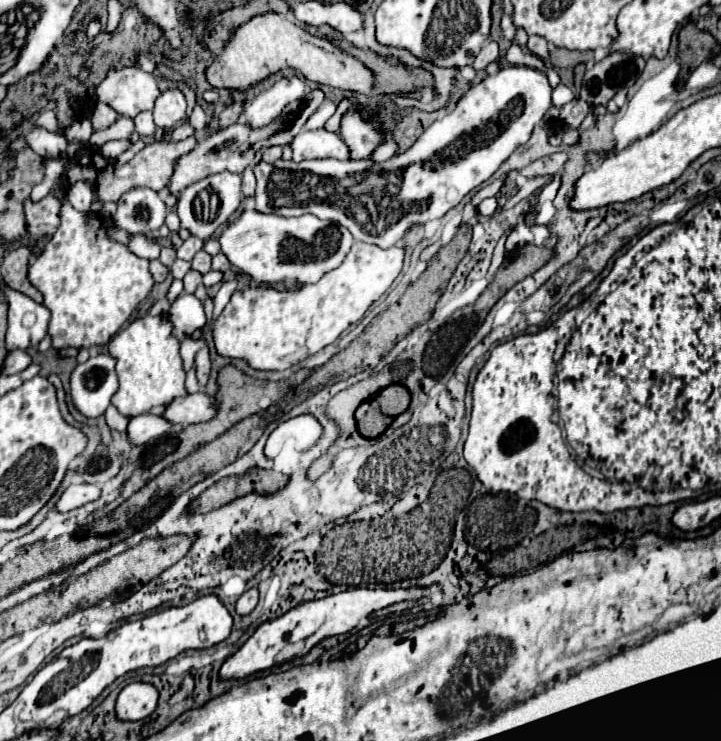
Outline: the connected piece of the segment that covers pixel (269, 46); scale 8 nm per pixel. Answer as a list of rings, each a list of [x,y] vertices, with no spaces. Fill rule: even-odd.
[[[276,13],[258,15],[248,23],[244,23],[242,27],[238,27],[236,33],[230,37],[230,43],[206,69],[206,77],[210,85],[214,85],[216,89],[246,91],[248,87],[264,81],[266,77],[282,69],[294,69],[298,77],[334,89],[344,89],[364,95],[372,95],[374,89],[372,71],[366,65],[362,65],[356,57],[344,53],[326,39],[310,35],[300,25],[282,19]]]

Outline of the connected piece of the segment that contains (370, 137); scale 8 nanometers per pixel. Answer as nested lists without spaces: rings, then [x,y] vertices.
[[[352,109],[342,117],[340,137],[352,149],[352,159],[368,159],[384,139],[384,131],[378,121],[364,121],[360,111]]]

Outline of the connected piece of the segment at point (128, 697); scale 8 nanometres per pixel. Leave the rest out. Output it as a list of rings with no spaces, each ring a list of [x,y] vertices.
[[[130,683],[116,699],[116,717],[120,721],[140,721],[148,717],[158,703],[158,691],[150,683]]]

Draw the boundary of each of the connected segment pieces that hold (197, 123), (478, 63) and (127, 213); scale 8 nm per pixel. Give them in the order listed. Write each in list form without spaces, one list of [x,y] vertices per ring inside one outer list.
[[[197,104],[189,118],[191,126],[196,133],[202,133],[207,130],[209,119],[207,118],[204,110]]]
[[[490,41],[488,45],[484,45],[484,49],[478,53],[476,61],[474,61],[474,69],[480,71],[480,69],[486,69],[492,61],[498,59],[498,45],[494,41]]]
[[[132,189],[118,201],[114,225],[126,233],[152,233],[166,219],[166,205],[152,189]]]

